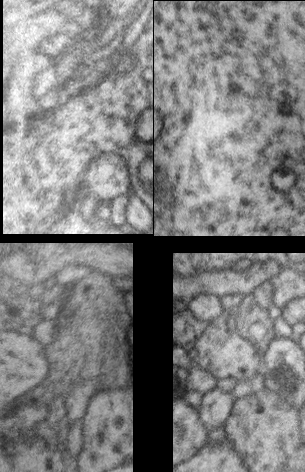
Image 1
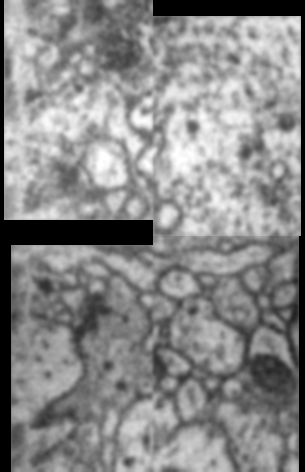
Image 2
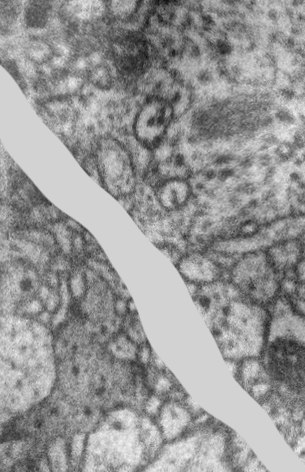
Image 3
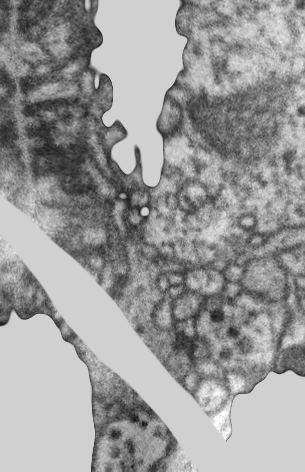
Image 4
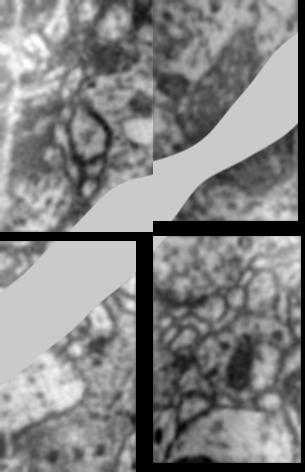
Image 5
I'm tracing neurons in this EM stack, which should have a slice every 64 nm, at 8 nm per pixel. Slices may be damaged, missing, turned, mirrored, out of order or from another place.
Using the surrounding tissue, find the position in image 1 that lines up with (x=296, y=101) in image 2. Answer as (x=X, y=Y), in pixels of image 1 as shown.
(x=296, y=88)

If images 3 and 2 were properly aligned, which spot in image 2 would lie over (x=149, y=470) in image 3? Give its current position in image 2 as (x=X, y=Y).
(x=164, y=451)

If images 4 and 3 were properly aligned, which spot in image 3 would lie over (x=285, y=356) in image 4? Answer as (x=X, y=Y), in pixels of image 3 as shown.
(x=274, y=351)

